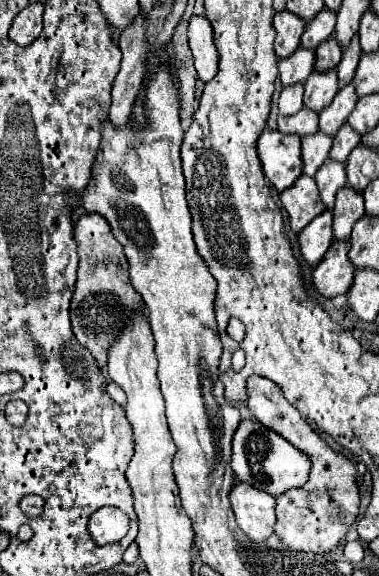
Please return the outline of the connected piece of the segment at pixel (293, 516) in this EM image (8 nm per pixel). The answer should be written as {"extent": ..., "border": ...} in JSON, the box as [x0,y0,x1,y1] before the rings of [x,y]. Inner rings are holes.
{"extent":[248,375,360,553],"border":[[[252,375],[248,377],[248,409],[254,419],[258,419],[270,431],[282,435],[304,451],[310,457],[310,477],[298,489],[290,489],[284,495],[276,497],[276,535],[290,551],[310,551],[310,553],[328,553],[332,551],[350,531],[350,525],[358,517],[360,509],[360,491],[358,491],[358,469],[352,459],[334,451],[286,401],[282,389],[266,377]]]}

